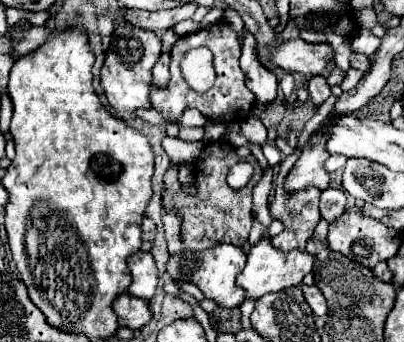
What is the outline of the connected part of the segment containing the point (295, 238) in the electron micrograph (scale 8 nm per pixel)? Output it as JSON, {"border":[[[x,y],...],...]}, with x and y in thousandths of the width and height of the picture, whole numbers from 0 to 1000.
{"border":[[[730,439],[723,453],[710,456],[693,480],[693,494],[686,509],[686,550],[681,550],[681,579],[666,596],[668,626],[676,640],[691,643],[703,658],[703,673],[691,684],[691,690],[681,690],[681,696],[671,696],[671,708],[676,708],[676,719],[681,725],[696,725],[696,719],[710,719],[710,731],[730,731],[730,725],[755,725],[755,713],[760,713],[760,702],[765,702],[765,690],[775,684],[775,673],[785,661],[785,649],[790,649],[790,637],[795,637],[795,626],[790,626],[790,573],[795,573],[795,561],[785,556],[785,550],[765,550],[765,556],[750,556],[750,561],[740,561],[740,567],[715,567],[710,573],[710,561],[703,553],[703,529],[715,506],[715,494],[723,491],[730,471],[738,468],[745,453],[745,439]]]}

